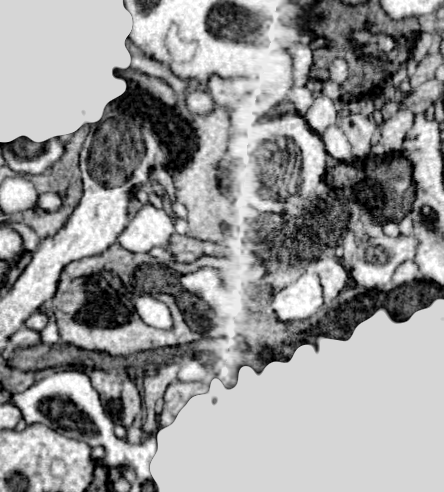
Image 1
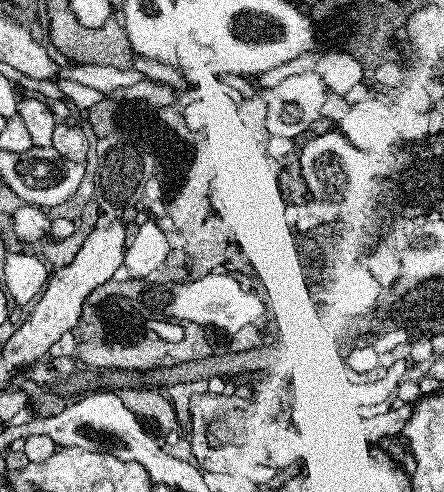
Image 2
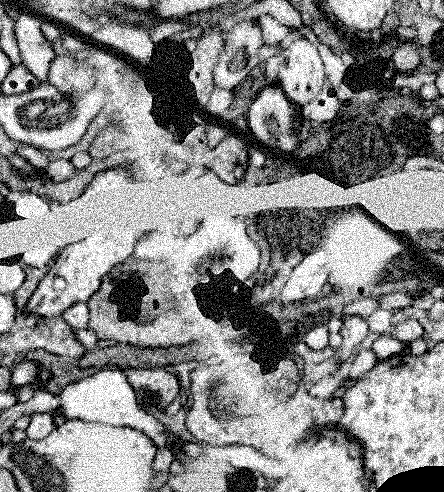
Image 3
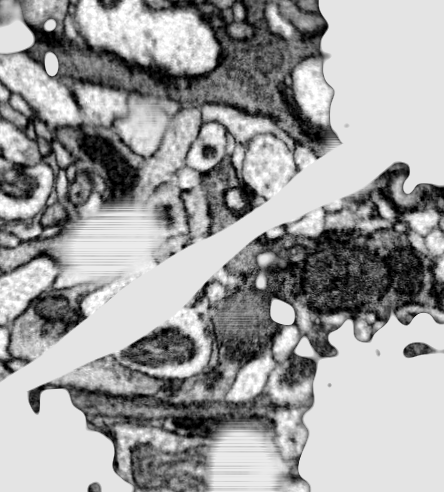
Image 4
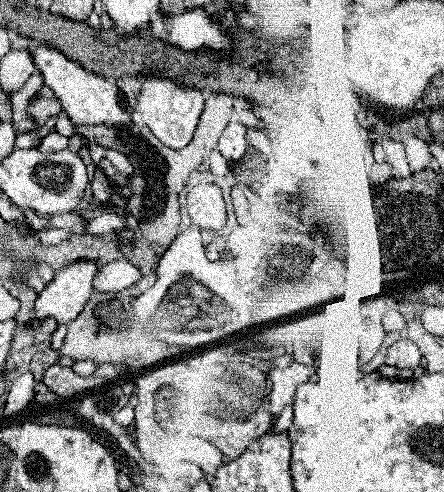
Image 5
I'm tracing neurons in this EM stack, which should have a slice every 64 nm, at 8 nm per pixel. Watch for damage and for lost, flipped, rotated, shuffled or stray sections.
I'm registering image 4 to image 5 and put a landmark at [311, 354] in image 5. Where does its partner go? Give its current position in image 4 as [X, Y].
[286, 443]

